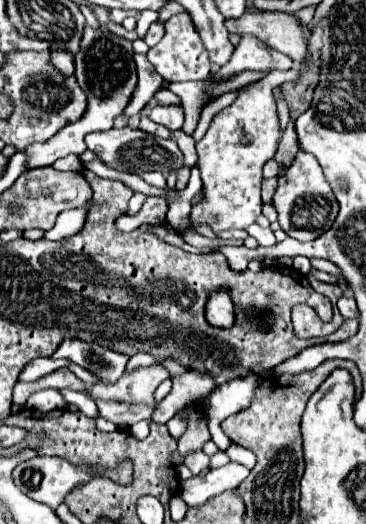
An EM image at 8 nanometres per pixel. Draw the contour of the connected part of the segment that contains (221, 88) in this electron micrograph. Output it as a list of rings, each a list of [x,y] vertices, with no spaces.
[[[238,73],[230,81],[220,81],[212,85],[212,81],[188,81],[188,83],[170,83],[168,89],[176,93],[184,103],[184,133],[194,133],[202,109],[210,103],[210,97],[220,97],[228,91],[238,91],[244,85],[250,85],[252,81],[262,79],[266,73]]]

